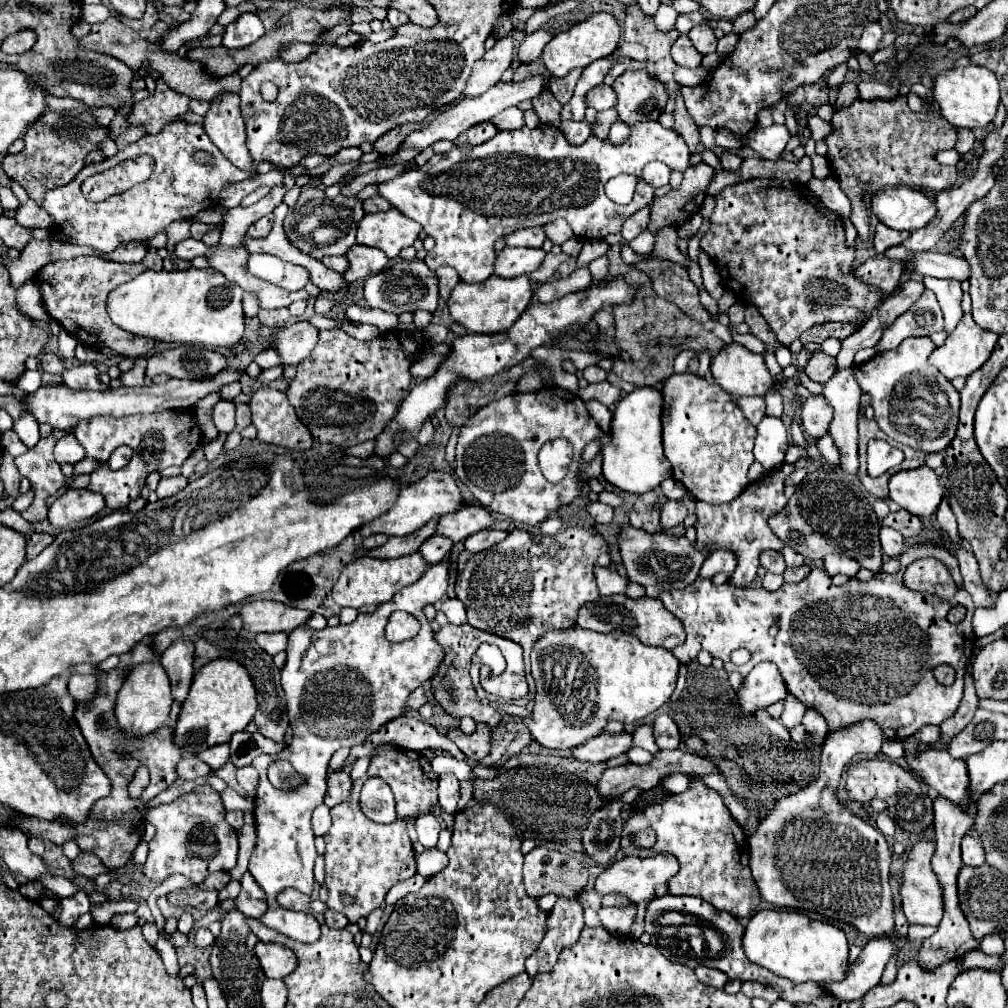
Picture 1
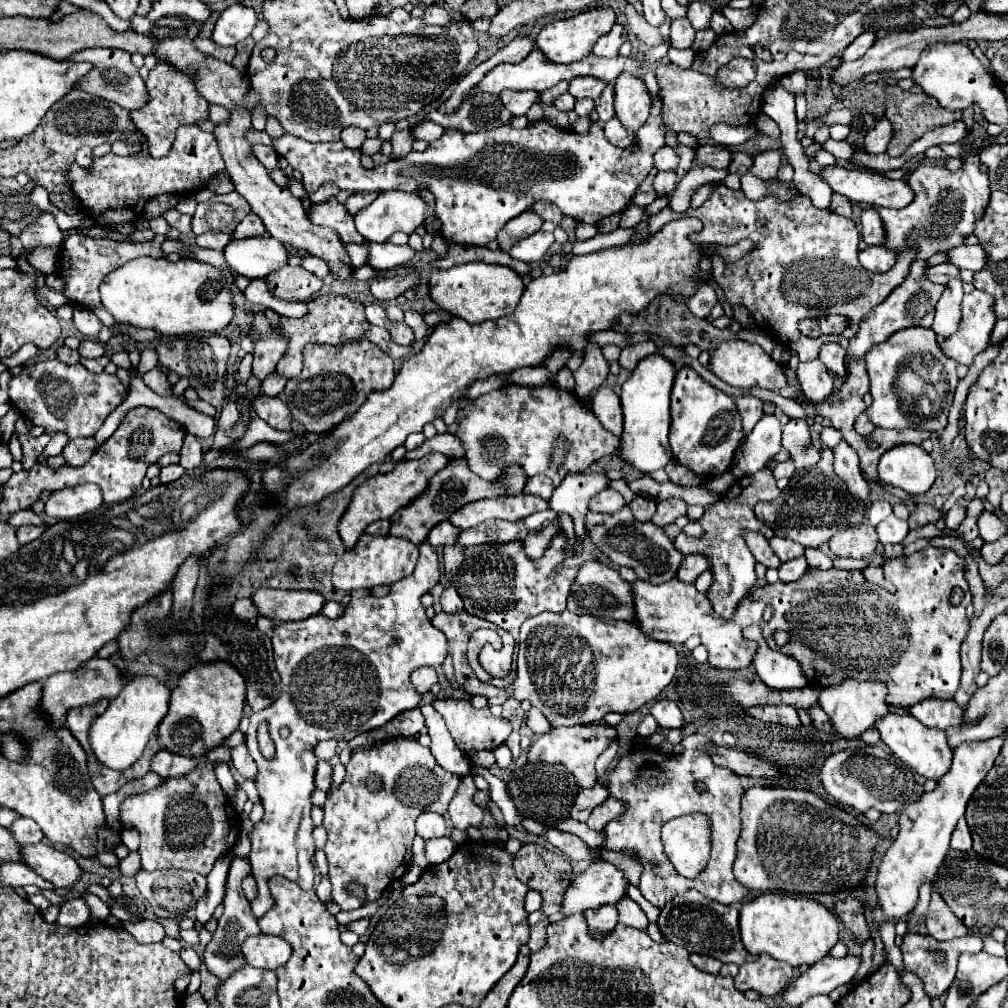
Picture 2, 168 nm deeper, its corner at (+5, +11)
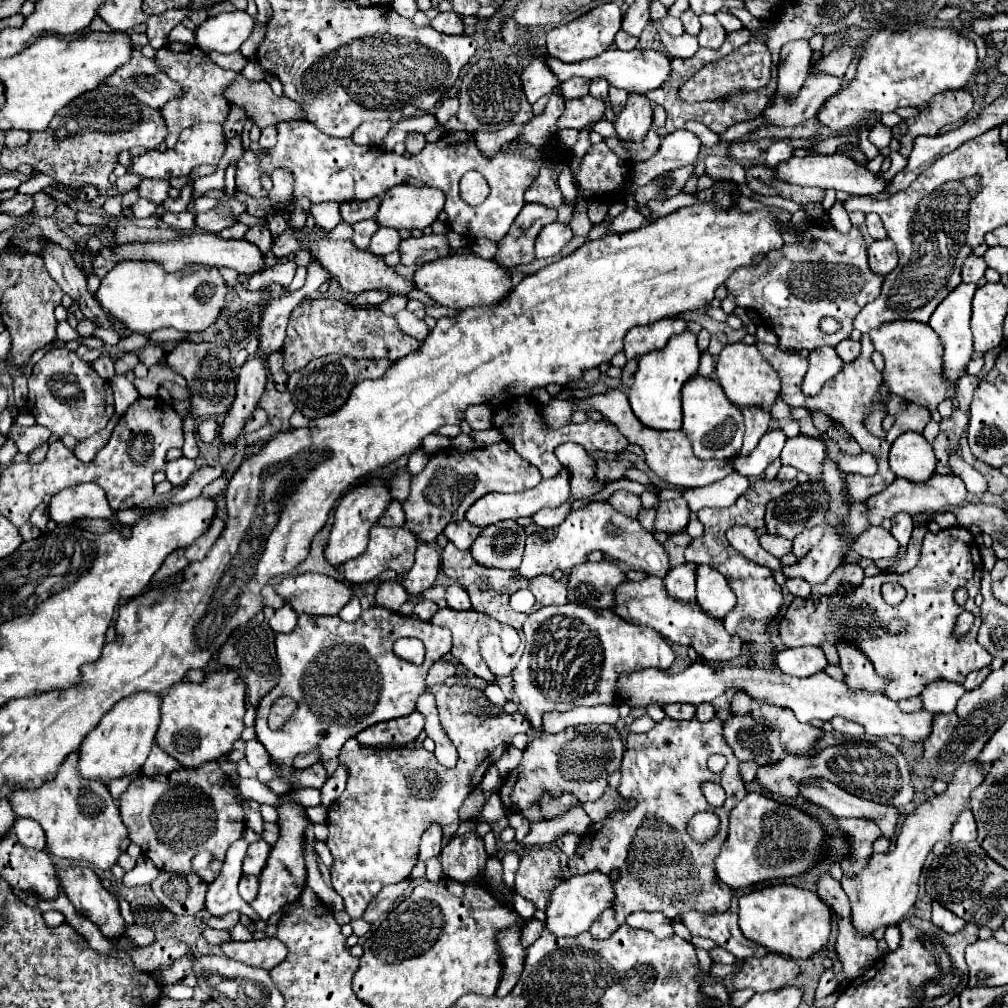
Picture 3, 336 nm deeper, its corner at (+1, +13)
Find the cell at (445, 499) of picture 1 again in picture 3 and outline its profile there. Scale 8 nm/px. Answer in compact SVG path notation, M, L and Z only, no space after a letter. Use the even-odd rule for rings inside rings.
M374 479L370 483L358 485L354 489L350 489L342 499L340 505L336 507L334 513L334 525L330 529L330 537L328 537L328 545L324 549L324 557L332 567L340 567L344 561L358 557L368 543L368 531L370 527L380 519L380 515L384 513L384 507L392 501L390 489L384 481Z

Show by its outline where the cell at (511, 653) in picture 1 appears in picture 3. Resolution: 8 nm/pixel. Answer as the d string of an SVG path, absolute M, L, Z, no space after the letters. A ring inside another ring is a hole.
M444 607L444 609L438 609L430 621L434 625L438 625L438 627L446 627L446 629L452 631L452 651L450 651L452 657L456 661L460 661L470 673L474 673L474 675L478 675L478 677L482 677L482 679L486 679L490 683L494 681L494 675L490 673L488 665L484 663L484 659L480 655L478 639L484 637L484 635L498 635L501 638L503 651L509 655L513 654L520 644L518 632L514 627L504 625L504 623L500 623L500 621L488 617L488 615L480 615L480 613L472 611L472 609L470 611L454 611L454 609Z

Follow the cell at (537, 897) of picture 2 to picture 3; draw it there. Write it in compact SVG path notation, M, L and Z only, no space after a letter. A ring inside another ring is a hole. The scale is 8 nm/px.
M514 893L514 911L516 911L524 921L528 921L528 919L534 915L536 907L532 907L526 899L520 899L520 895Z

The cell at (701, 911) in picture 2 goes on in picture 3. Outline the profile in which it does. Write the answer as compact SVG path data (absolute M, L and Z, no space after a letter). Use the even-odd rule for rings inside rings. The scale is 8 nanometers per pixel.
M700 911L684 913L682 923L690 929L692 935L708 937L716 943L722 943L724 949L732 951L736 959L762 957L766 951L754 941L748 941L738 927L738 917L730 911L720 915L702 915Z

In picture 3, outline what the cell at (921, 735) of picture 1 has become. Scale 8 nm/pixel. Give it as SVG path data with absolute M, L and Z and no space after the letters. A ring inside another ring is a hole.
M944 679L928 683L926 689L922 691L924 709L934 715L954 711L956 703L964 695L964 691L966 689L960 683L952 683L952 681L944 681Z

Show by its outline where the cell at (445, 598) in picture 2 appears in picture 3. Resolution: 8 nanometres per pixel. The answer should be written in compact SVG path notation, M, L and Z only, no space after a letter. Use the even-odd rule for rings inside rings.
M450 585L446 589L446 601L448 601L448 607L456 609L456 611L466 611L470 609L470 599L468 599L468 593L460 587L460 585Z

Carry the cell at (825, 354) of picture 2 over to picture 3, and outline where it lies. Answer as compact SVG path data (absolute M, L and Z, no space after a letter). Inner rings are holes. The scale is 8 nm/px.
M844 339L840 345L836 345L836 351L844 363L850 363L860 355L860 343L852 341L852 339Z

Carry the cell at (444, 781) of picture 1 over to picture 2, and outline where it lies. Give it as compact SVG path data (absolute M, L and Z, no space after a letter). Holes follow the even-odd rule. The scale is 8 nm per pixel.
M424 703L420 707L422 715L426 717L426 727L428 727L428 735L432 739L430 743L430 749L438 761L438 765L446 771L450 771L452 775L458 775L458 777L466 777L468 771L470 771L470 761L468 757L456 747L450 731L446 729L446 723L442 719L442 715L430 705L430 703Z

